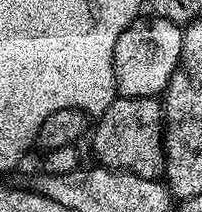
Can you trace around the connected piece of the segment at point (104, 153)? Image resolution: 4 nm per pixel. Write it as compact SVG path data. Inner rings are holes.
M118 96L96 119L91 130L93 154L108 170L126 170L144 178L160 179L165 172L165 136L163 106L157 98L123 98Z

